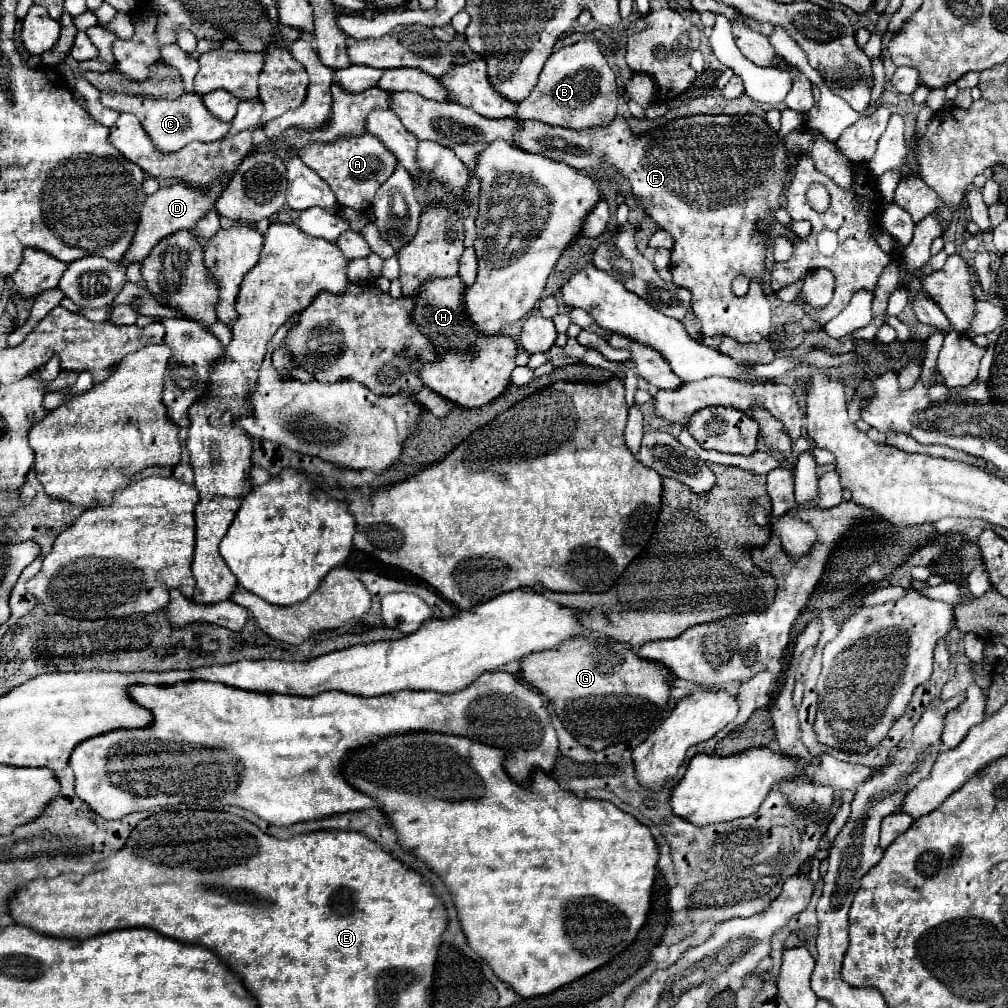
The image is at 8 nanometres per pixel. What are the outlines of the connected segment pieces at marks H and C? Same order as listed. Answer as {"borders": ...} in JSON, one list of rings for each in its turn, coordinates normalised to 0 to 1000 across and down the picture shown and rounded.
{"borders":[[[[428,275],[410,295],[410,320],[414,326],[426,334],[432,342],[432,358],[416,360],[414,372],[432,390],[449,398],[457,404],[477,404],[493,396],[507,378],[507,368],[511,364],[511,338],[501,330],[481,332],[471,326],[461,311],[461,281],[457,275]]],[[[100,92],[100,102],[118,112],[134,114],[140,120],[140,124],[142,124],[144,132],[148,134],[148,138],[152,140],[152,144],[156,148],[160,148],[162,152],[178,150],[191,140],[201,140],[201,142],[217,140],[223,136],[225,128],[229,126],[227,122],[221,122],[221,120],[209,116],[209,112],[203,108],[199,96],[189,94],[189,92],[182,92],[178,98],[172,98],[172,100],[142,98],[142,96],[124,94],[124,92]]]]}

